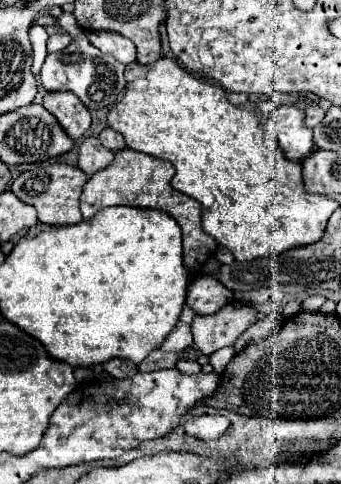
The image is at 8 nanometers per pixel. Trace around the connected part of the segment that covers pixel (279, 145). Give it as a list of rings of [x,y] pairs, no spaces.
[[[279,106],[268,117],[272,124],[272,134],[265,134],[263,127],[263,142],[271,152],[283,152],[289,160],[301,162],[313,152],[313,130],[305,126],[305,112],[295,106]]]

